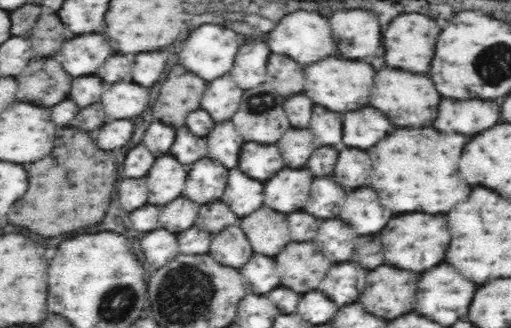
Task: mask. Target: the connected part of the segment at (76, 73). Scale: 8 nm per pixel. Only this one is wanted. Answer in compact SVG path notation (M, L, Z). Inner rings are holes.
M90 33L66 41L62 49L54 55L54 59L60 61L72 77L80 77L92 75L112 53L114 49L106 37Z

